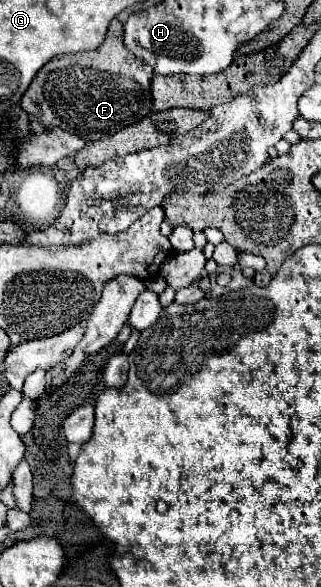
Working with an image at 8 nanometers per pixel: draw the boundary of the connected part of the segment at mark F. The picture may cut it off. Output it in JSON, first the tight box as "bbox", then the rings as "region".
{"bbox":[21,19,153,141],"region":[[[113,19],[99,49],[75,55],[57,55],[45,63],[25,91],[21,107],[29,115],[39,117],[45,129],[59,127],[83,137],[85,141],[97,141],[153,113],[151,77],[153,69],[125,49],[123,23]]]}

